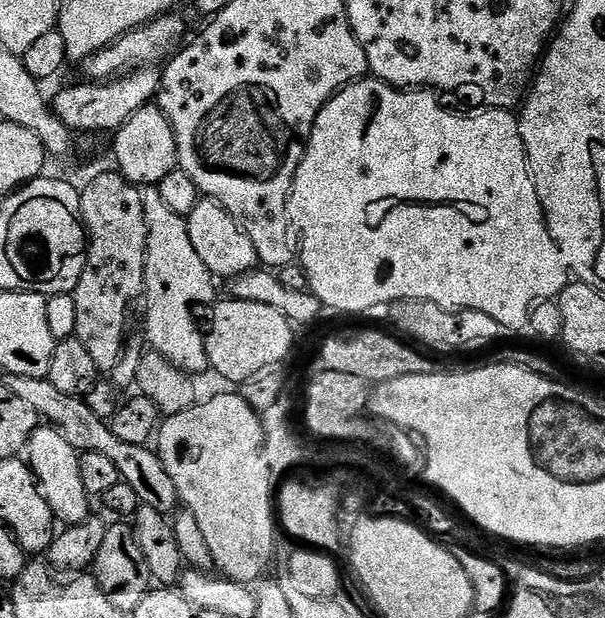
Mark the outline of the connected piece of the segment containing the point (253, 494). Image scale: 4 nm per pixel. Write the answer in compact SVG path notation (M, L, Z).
M241 393L234 394L218 394L215 398L199 401L190 407L185 414L171 414L159 425L156 431L156 453L158 459L164 464L164 468L168 472L168 476L172 476L172 484L176 484L176 492L178 493L179 503L192 516L196 518L196 523L200 524L200 529L207 540L208 548L211 549L212 560L215 567L230 581L241 584L253 584L257 578L262 578L266 574L266 569L270 566L270 561L274 558L274 526L276 530L276 502L272 497L272 486L270 490L270 482L272 475L270 473L269 462L266 459L265 446L265 429L262 426L262 419L256 411L250 407Z

